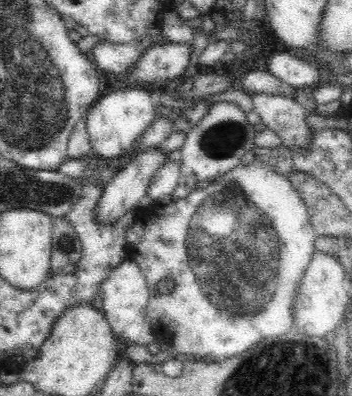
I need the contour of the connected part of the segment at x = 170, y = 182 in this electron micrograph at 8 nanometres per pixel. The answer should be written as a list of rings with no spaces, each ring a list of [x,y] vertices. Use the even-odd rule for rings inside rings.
[[[171,151],[168,161],[159,169],[150,180],[151,184],[147,194],[157,202],[161,197],[171,195],[178,187],[181,177],[182,158],[180,151]]]

